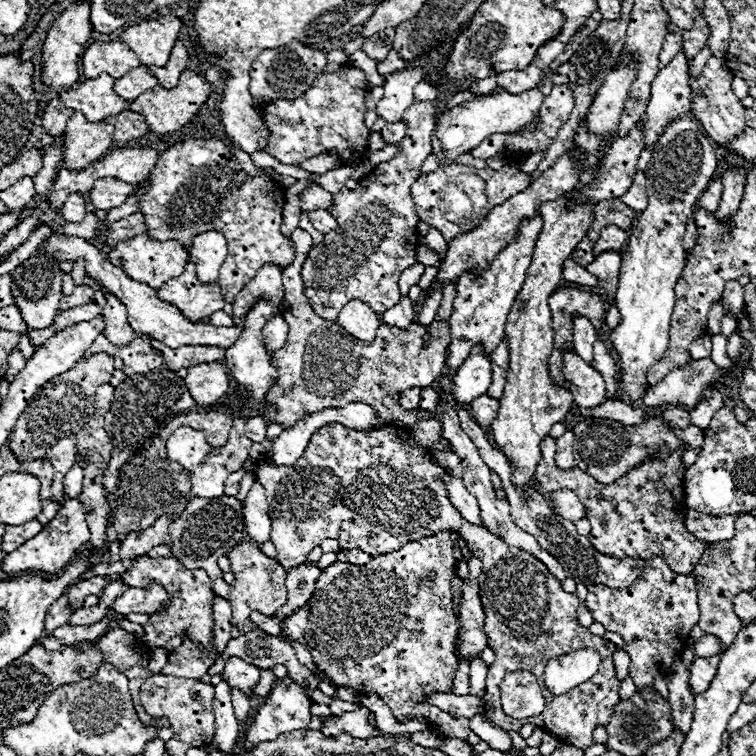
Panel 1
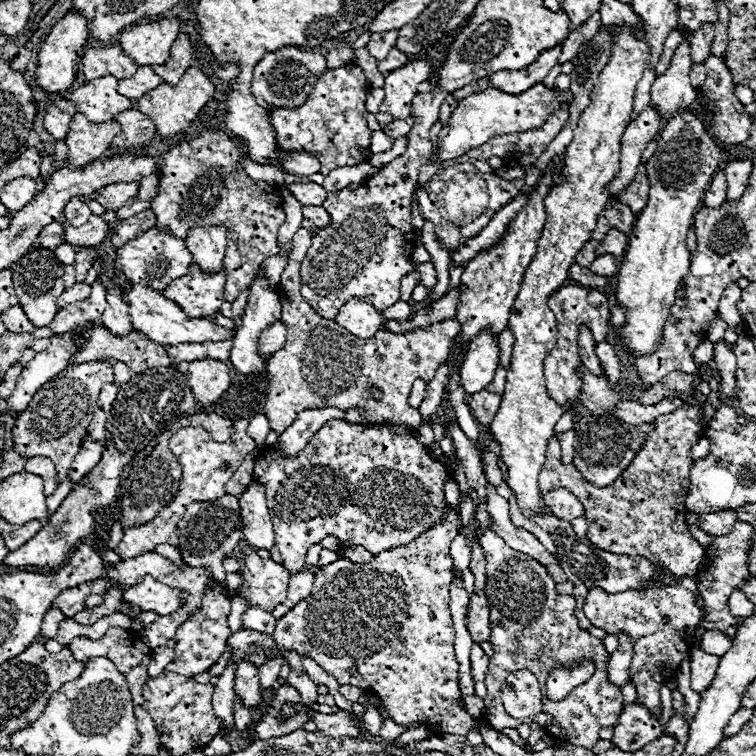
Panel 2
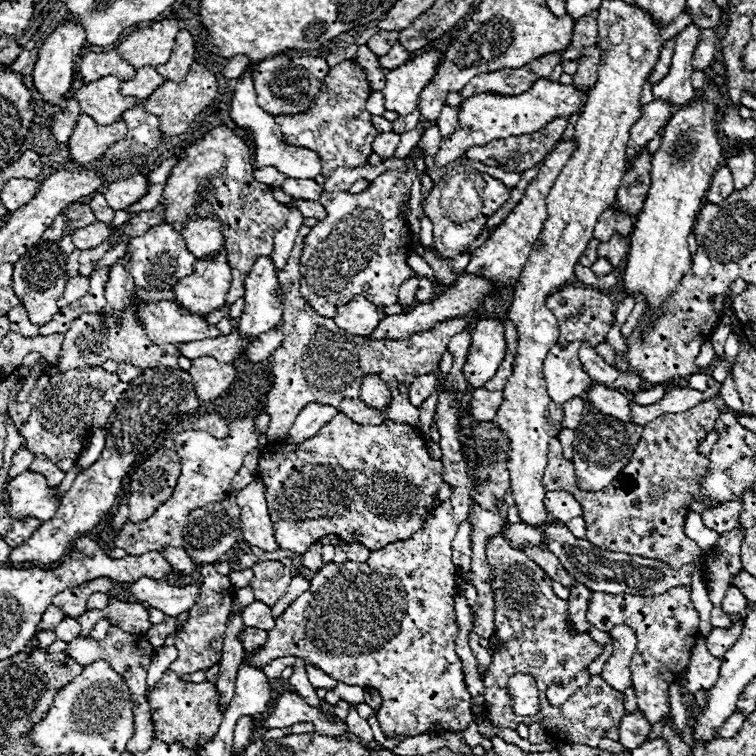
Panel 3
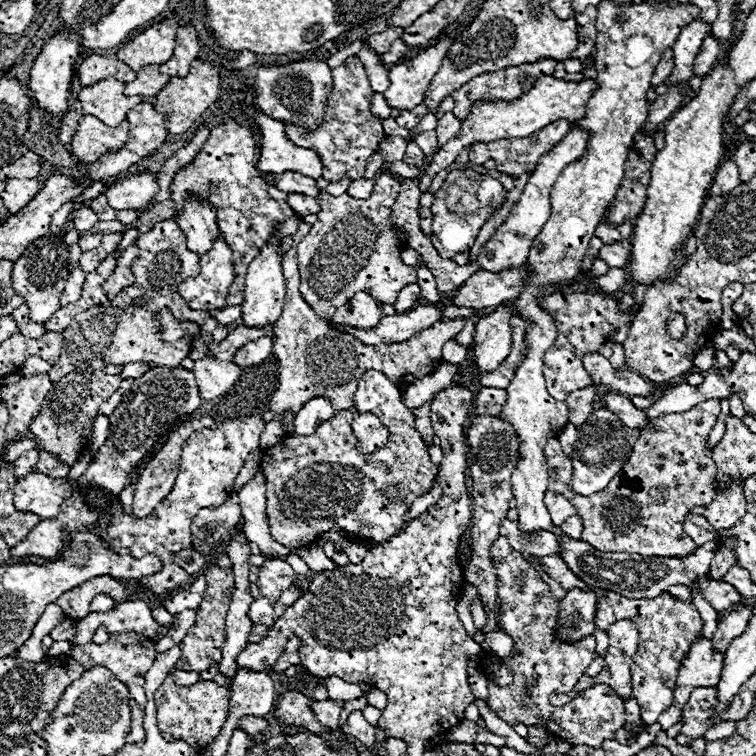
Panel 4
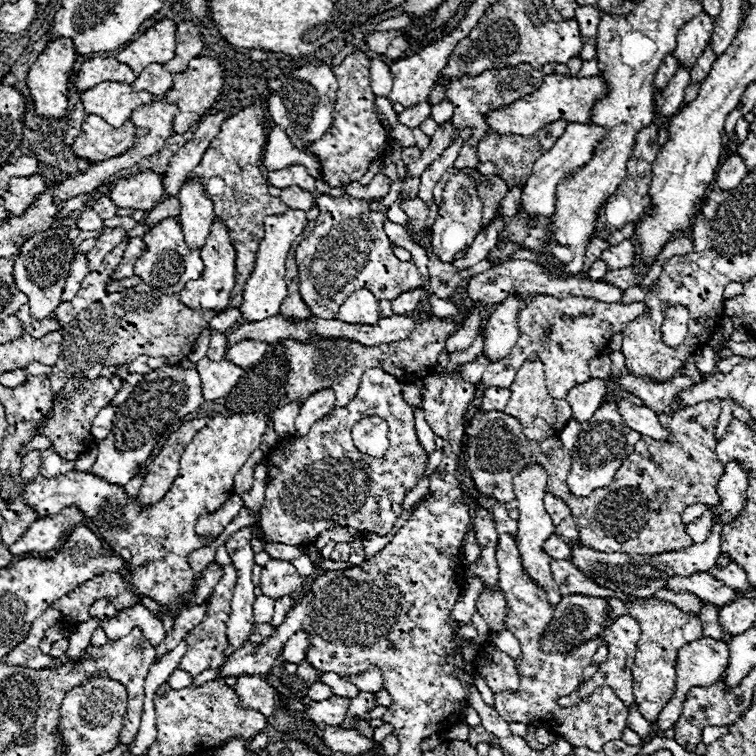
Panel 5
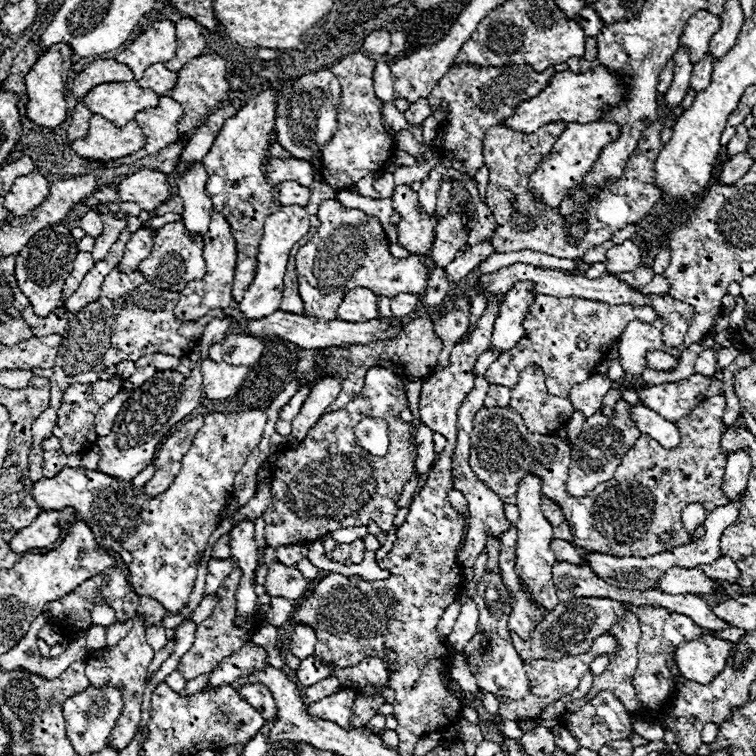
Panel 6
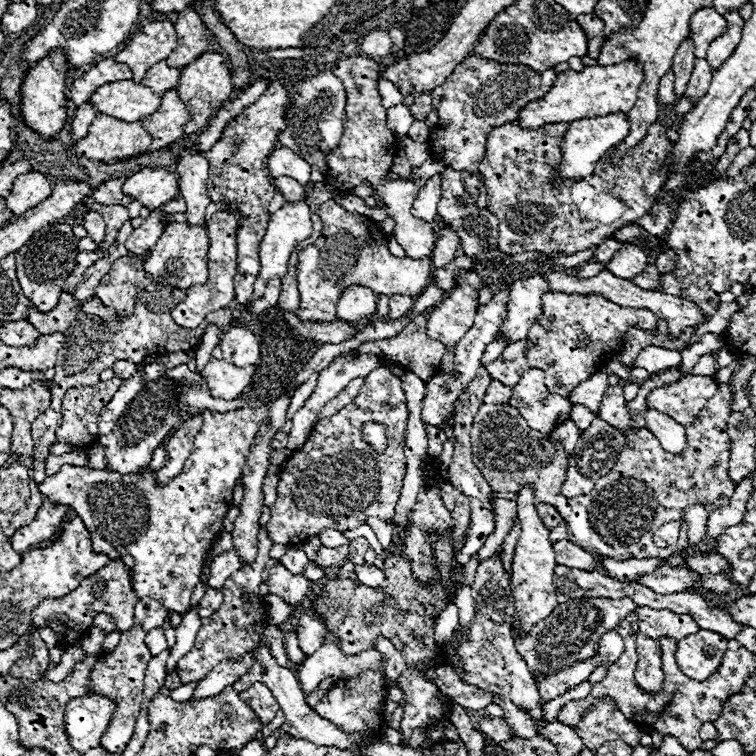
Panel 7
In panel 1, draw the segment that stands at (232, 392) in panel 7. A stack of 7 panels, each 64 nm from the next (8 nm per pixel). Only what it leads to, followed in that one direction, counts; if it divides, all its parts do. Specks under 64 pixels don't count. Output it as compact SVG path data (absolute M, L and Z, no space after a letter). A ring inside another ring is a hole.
M204 362L188 368L184 382L198 404L212 404L228 390L228 370L220 362Z

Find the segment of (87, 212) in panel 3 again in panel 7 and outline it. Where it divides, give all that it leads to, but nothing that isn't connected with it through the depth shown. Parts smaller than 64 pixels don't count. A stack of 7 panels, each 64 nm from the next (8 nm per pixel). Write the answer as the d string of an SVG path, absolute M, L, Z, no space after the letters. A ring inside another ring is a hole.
M88 212L82 220L82 226L86 228L88 232L88 238L92 238L96 244L100 244L104 240L104 234L106 234L106 224L102 220L102 216L98 212Z

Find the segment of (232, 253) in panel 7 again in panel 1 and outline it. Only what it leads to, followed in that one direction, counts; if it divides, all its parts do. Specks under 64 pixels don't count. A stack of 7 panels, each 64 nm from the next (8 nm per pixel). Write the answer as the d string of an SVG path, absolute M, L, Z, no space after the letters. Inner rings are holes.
M184 270L182 276L168 280L162 288L158 288L158 298L178 308L190 322L208 318L212 312L224 308L220 286L200 284L196 270Z

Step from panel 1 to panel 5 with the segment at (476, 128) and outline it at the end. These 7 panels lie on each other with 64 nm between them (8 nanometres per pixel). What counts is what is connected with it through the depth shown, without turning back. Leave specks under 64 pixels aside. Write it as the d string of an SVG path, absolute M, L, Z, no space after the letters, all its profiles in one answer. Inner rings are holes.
M550 74L544 76L540 88L536 88L532 94L526 94L524 100L512 102L504 108L490 110L486 114L486 132L494 130L498 134L518 134L518 136L532 136L540 128L544 128L550 122L566 120L566 122L578 122L588 124L590 122L590 110L596 100L600 100L606 94L606 84L600 76L590 78L572 78L562 74ZM464 128L464 130L460 132L458 140L454 140L454 142L424 170L424 174L420 176L420 192L418 192L420 200L424 200L426 204L432 202L432 188L436 186L438 178L454 164L458 152L460 152L460 148L462 148L462 144L472 136L472 132L474 132L474 128Z

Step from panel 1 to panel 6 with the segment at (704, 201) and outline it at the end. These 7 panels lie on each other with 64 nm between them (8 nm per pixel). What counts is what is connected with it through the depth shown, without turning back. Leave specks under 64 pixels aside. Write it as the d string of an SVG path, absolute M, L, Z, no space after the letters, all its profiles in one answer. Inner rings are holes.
M740 152L740 154L732 156L728 162L724 162L724 166L718 174L718 182L724 184L724 186L736 184L750 170L752 164L754 164L754 160L750 160L750 156L746 152Z

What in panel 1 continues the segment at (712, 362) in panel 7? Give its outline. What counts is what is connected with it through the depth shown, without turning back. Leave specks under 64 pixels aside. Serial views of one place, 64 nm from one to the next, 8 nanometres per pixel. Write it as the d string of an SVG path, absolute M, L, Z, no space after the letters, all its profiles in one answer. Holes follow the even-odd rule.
M704 334L704 336L696 338L696 340L694 340L694 344L690 344L692 360L700 360L700 358L710 356L710 350L712 350L712 342L710 342L710 336L708 336L708 334Z

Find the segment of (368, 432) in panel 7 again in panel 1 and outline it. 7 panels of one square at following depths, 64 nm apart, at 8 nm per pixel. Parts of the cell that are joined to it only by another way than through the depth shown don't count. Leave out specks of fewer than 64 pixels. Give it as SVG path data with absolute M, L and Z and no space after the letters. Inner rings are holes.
M294 260L282 272L284 284L284 302L282 316L290 326L288 340L280 350L272 352L274 366L280 372L274 388L266 396L266 402L276 404L278 420L284 428L296 424L302 416L320 412L324 408L342 408L350 402L364 402L378 410L378 414L386 420L400 420L412 426L418 416L416 412L404 410L394 404L388 396L398 394L402 390L420 386L426 388L442 374L446 366L446 348L450 342L448 322L434 322L430 326L430 346L422 348L424 328L412 324L406 332L382 324L372 344L362 344L354 340L354 336L346 334L336 322L322 320L314 314L306 294L304 282L300 276L304 260Z

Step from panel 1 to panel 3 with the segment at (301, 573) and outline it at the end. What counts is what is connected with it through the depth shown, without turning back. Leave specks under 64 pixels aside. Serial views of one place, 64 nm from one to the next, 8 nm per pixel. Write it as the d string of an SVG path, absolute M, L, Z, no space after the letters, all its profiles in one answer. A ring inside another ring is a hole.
M296 574L296 576L292 578L288 590L286 590L286 596L282 596L282 600L278 600L278 604L274 604L272 616L274 616L274 618L280 616L300 594L304 594L304 592L308 592L308 590L310 590L310 580L308 580L306 576L302 576L302 574Z

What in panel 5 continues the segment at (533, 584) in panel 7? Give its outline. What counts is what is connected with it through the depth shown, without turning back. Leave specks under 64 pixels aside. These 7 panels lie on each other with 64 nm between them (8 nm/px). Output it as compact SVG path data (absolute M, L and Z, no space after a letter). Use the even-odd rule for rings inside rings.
M540 464L526 466L512 480L514 494L516 494L516 500L518 500L518 510L520 510L516 542L518 542L518 550L520 550L520 556L522 556L522 564L526 564L526 572L530 572L530 576L534 576L534 582L536 584L542 584L542 588L546 588L548 600L556 606L562 596L560 596L558 586L556 586L556 582L552 578L552 572L550 572L550 556L546 556L542 552L542 544L546 542L546 536L554 534L554 528L556 528L552 524L550 516L546 516L546 510L544 510L544 504L542 504L542 498L546 494L546 482L548 482L548 474L546 474L546 470Z

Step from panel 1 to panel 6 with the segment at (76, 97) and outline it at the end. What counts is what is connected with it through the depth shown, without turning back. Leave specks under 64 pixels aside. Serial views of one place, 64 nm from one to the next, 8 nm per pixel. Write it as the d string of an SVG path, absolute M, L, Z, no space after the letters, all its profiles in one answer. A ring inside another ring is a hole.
M108 82L92 88L82 102L92 114L100 114L122 128L126 122L134 120L136 112L158 106L158 96L138 88L136 82Z

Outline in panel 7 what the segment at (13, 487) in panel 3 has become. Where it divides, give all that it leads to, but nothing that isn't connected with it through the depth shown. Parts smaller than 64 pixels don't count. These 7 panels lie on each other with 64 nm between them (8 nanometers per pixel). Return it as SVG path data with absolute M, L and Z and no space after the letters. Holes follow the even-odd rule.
M242 408L242 410L234 410L234 412L226 412L226 414L206 410L202 416L204 416L204 424L202 424L200 432L196 434L192 454L186 458L182 472L180 472L180 474L178 474L178 476L176 476L176 478L174 478L168 486L164 486L164 488L156 488L156 486L154 486L154 478L150 476L148 466L146 466L140 474L134 474L134 476L118 476L118 472L106 472L106 470L94 470L94 468L86 468L86 466L70 466L70 464L66 464L66 466L62 466L62 468L60 468L60 472L58 472L58 474L54 474L54 476L46 476L46 478L44 478L44 482L42 482L42 484L38 484L38 490L40 490L40 494L42 494L42 496L46 496L46 498L48 498L50 502L54 502L54 504L66 504L66 506L70 506L70 508L72 508L72 510L74 510L74 512L82 518L82 522L86 524L86 528L88 528L88 532L90 532L90 536L92 536L92 540L94 540L94 550L96 550L96 552L108 554L110 558L120 558L120 556L124 556L124 554L130 554L130 556L134 558L134 567L132 569L132 588L134 590L134 594L136 594L138 598L142 598L142 596L150 596L150 598L158 600L162 606L170 608L170 612L180 612L180 614L184 614L184 612L188 610L188 606L190 606L190 596L192 596L192 590L194 590L194 586L196 586L196 584L198 584L198 580L200 580L200 570L202 570L204 554L208 552L208 548L210 548L212 540L214 540L214 538L222 532L222 530L220 530L220 528L222 528L222 520L224 520L224 516L226 516L228 508L232 506L232 492L234 492L234 484L236 484L238 476L242 474L244 460L246 460L246 456L248 456L248 452L250 452L252 444L256 442L256 436L258 436L260 426L264 424L264 420L268 420L268 418L266 418L266 416L268 416L268 414L266 414L266 408Z

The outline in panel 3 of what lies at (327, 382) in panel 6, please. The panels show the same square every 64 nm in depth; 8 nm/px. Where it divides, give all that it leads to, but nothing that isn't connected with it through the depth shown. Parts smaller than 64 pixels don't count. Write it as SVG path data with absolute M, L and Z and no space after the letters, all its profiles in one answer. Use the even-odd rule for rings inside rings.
M308 404L296 416L294 424L290 426L288 434L284 436L284 442L288 442L288 444L300 444L300 442L316 436L318 430L326 422L330 422L336 414L338 414L338 410L334 406L328 406L328 404Z

